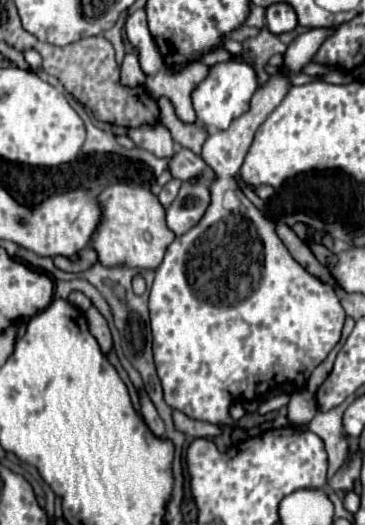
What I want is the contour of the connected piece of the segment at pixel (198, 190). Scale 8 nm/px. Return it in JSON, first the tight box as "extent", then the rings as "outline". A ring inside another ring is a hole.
{"extent":[167,182,209,236],"outline":[[[185,182],[173,204],[167,208],[167,228],[175,236],[183,236],[205,214],[207,202],[209,202],[209,188],[205,186],[205,182],[197,184]]]}

